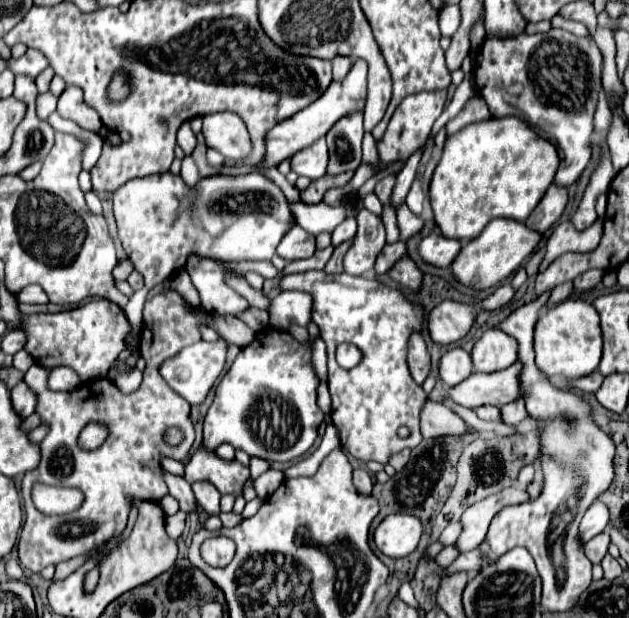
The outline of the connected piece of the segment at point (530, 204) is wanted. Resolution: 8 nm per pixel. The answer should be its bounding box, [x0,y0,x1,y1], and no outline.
[432,116,558,242]

